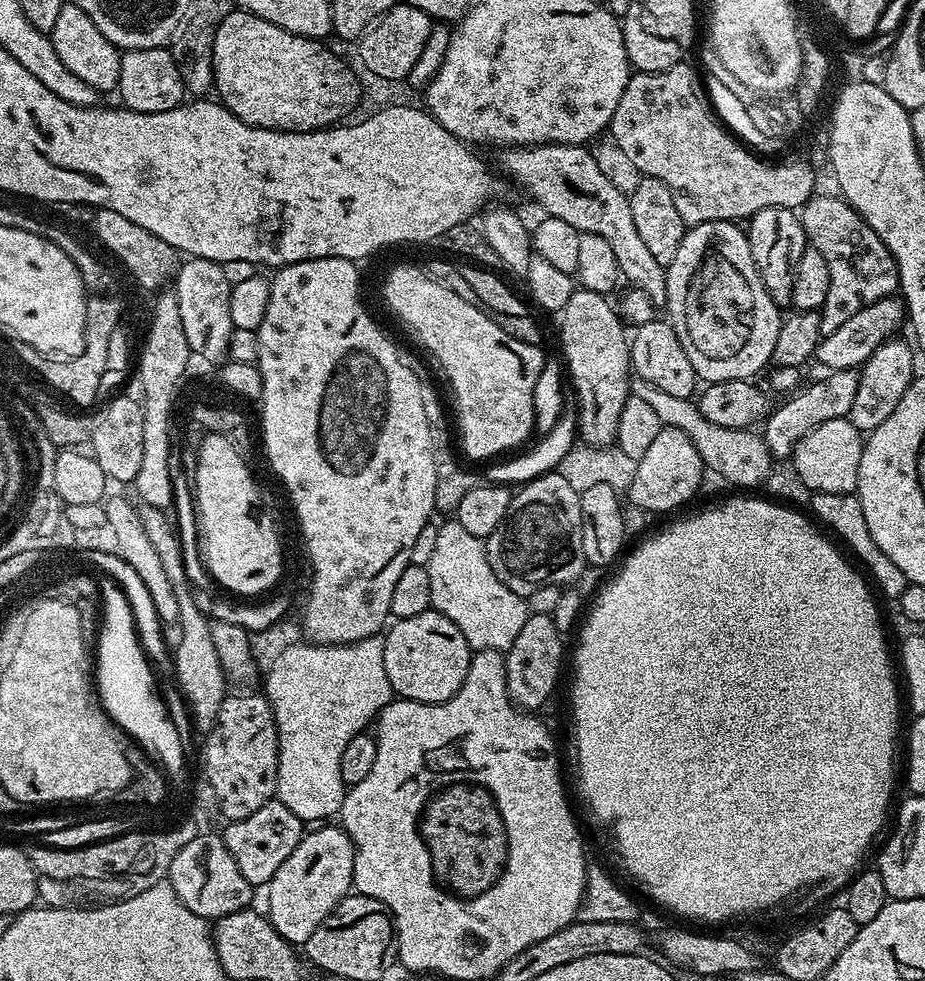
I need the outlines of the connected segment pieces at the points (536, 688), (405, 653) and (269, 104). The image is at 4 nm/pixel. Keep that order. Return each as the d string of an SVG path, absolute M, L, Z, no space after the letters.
M529 615L518 638L506 649L506 684L512 703L521 710L540 710L552 696L560 680L560 667L564 664L565 637L554 626L551 616Z
M435 610L396 620L384 636L386 678L390 678L390 686L397 697L414 702L437 704L449 700L466 678L472 653L466 638L462 638L462 630Z
M233 10L228 17L222 19L222 24L218 26L213 46L213 78L215 80L214 92L219 103L231 110L242 122L255 128L273 128L279 132L318 132L322 128L331 128L337 122L343 121L340 119L351 110L352 104L362 100L359 79L354 78L353 73L351 76L350 73L344 72L342 65L336 64L333 54L324 45L324 42L312 40L308 36L299 36L290 30L282 30L278 26L266 22L266 18L258 18L252 12L243 10Z

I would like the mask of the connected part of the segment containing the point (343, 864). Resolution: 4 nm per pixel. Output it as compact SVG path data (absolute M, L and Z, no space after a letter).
M316 826L305 831L294 846L294 854L278 866L278 874L266 885L268 892L268 921L293 946L303 946L310 934L322 926L322 922L353 891L354 846L343 827Z

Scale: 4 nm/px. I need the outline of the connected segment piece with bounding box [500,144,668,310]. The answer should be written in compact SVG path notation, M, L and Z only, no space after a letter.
M534 144L527 148L518 148L515 146L508 146L503 149L504 152L500 156L500 168L513 180L516 184L521 184L538 203L541 204L545 209L543 210L547 215L553 216L554 218L562 218L562 222L570 222L570 226L574 226L574 230L579 232L589 232L590 234L598 234L598 238L606 238L606 242L610 242L610 247L614 250L614 258L618 258L618 266L620 267L621 277L625 281L629 280L631 287L638 291L641 291L643 294L646 294L650 302L653 304L656 310L663 309L668 303L666 298L666 278L668 273L666 271L665 265L662 265L658 262L658 258L652 257L650 255L650 249L648 249L645 244L642 242L642 237L638 234L638 229L634 227L634 214L630 214L630 202L628 201L628 196L626 192L623 192L610 177L604 173L604 168L595 160L594 157L588 153L589 149L587 147L578 145L578 144Z

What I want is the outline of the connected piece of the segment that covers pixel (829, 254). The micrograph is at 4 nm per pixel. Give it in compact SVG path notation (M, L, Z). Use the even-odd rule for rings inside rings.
M813 194L799 209L800 224L811 247L817 248L826 258L830 270L830 291L826 302L818 309L822 318L821 337L834 334L858 310L893 295L900 287L898 266L882 238L870 230L870 226L853 210L847 200L839 195Z

